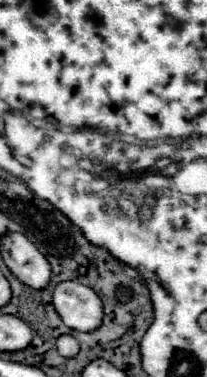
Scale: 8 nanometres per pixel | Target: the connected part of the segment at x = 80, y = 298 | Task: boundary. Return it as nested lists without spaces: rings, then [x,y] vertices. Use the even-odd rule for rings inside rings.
[[[74,280],[56,284],[52,304],[64,324],[78,332],[92,332],[102,324],[102,300],[98,294]]]

